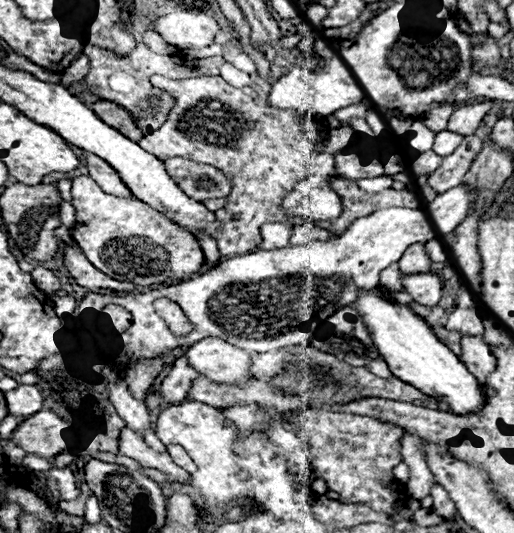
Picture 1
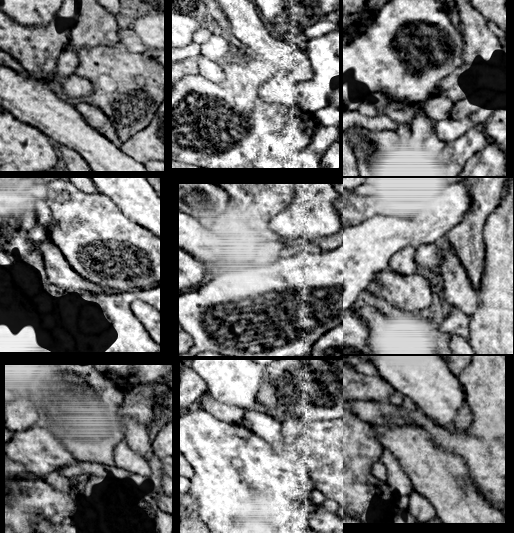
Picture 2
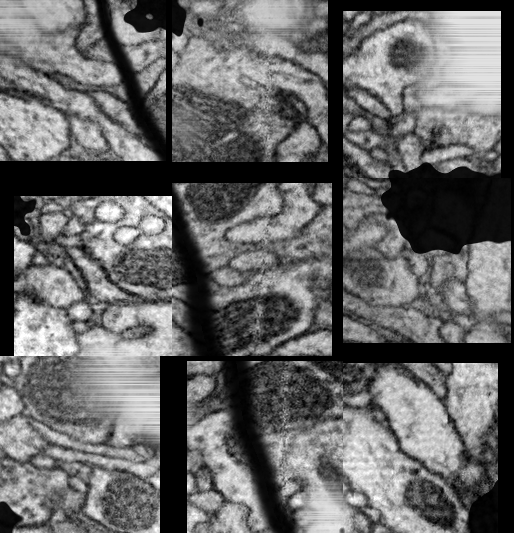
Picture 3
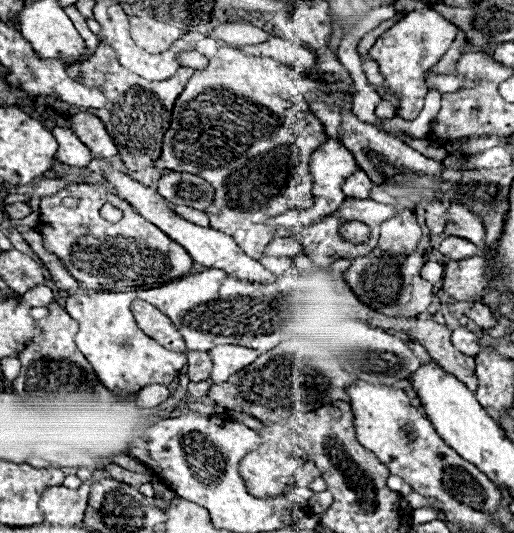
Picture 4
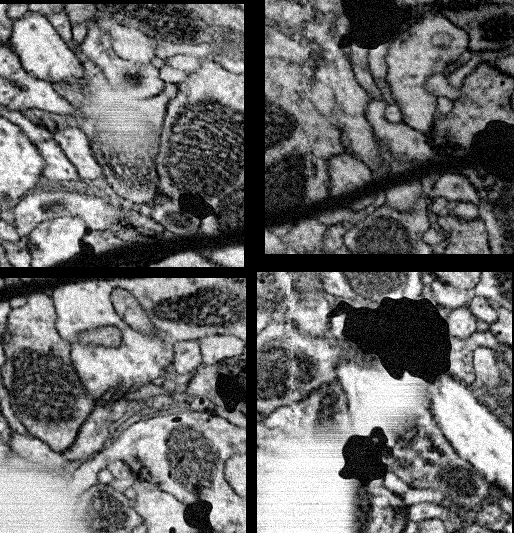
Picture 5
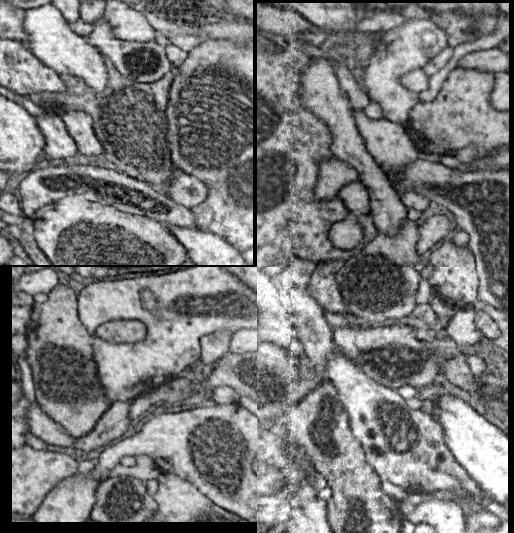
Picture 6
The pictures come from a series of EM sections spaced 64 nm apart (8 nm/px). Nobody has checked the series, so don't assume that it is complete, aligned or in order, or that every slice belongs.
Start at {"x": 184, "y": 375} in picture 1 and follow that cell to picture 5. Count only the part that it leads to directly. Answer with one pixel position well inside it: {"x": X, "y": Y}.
{"x": 188, "y": 355}

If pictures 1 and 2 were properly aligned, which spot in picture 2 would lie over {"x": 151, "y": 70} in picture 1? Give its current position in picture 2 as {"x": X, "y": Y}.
{"x": 132, "y": 70}

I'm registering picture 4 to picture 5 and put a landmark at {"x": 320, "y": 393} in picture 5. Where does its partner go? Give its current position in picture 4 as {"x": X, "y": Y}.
{"x": 325, "y": 403}

